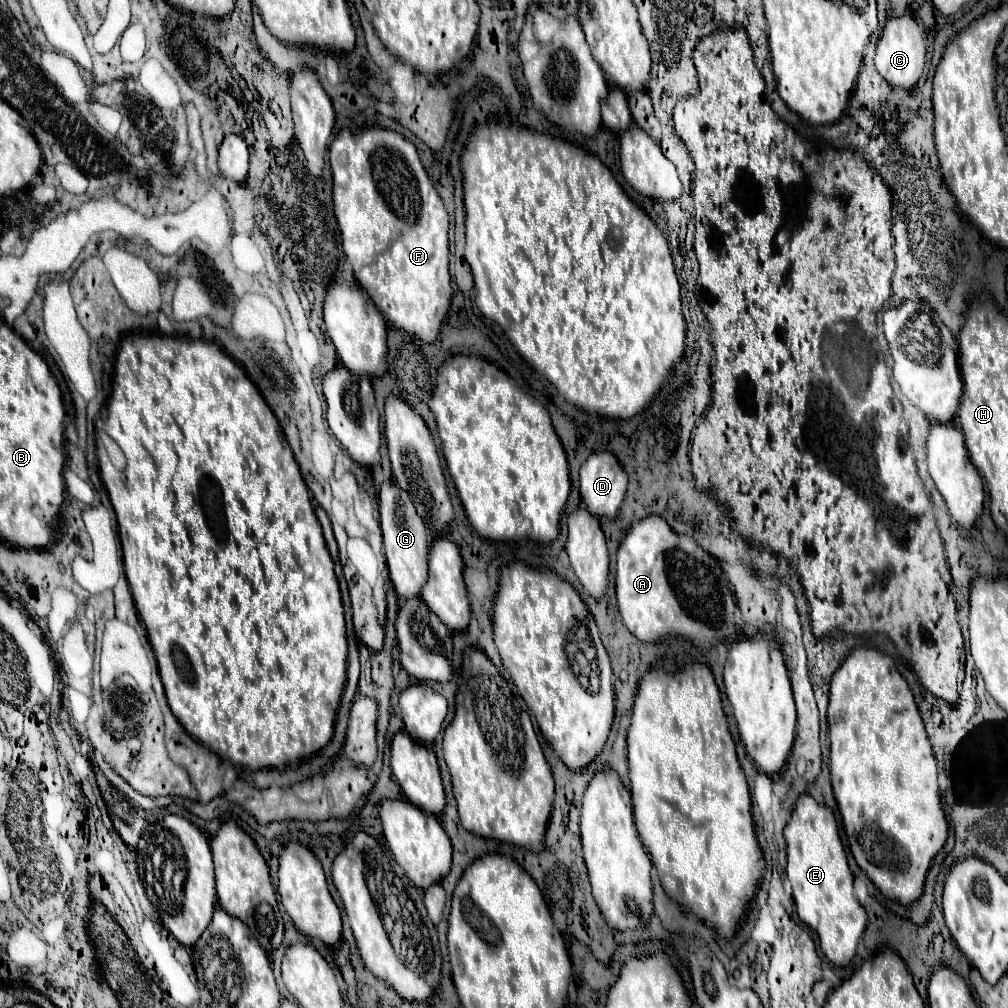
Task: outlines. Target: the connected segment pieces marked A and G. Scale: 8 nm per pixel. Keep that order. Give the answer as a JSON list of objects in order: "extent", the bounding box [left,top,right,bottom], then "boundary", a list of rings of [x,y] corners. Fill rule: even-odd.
[{"extent":[615,515,737,649],"boundary":[[[649,515],[633,523],[625,531],[617,551],[615,583],[617,583],[617,607],[623,617],[623,623],[631,631],[631,635],[635,635],[645,643],[655,643],[665,635],[683,635],[695,641],[699,647],[707,649],[713,639],[727,641],[733,639],[737,633],[737,623],[735,623],[737,603],[733,597],[733,589],[725,573],[721,571],[719,561],[707,551],[703,551],[693,539],[677,535],[657,515]]]},{"extent":[379,481,427,597],"boundary":[[[387,481],[381,485],[379,491],[379,511],[381,511],[381,531],[385,541],[385,555],[387,555],[387,567],[393,581],[393,587],[397,595],[413,597],[419,595],[425,579],[427,579],[427,527],[423,519],[415,513],[415,505],[407,491],[399,487],[397,481]]]}]

